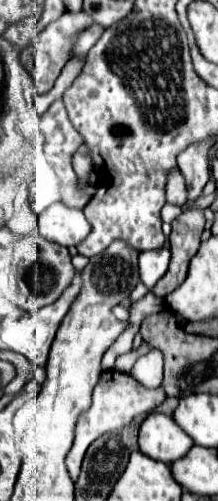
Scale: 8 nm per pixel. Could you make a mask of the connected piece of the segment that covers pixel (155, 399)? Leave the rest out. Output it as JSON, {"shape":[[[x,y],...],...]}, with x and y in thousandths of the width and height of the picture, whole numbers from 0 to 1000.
{"shape":[[[537,739],[472,743],[436,778],[427,778],[427,806],[408,810],[408,818],[390,818],[362,830],[362,842],[344,850],[344,878],[335,878],[335,890],[326,890],[326,898],[307,906],[307,918],[298,918],[335,962],[344,962],[344,954],[362,954],[381,910],[390,910],[390,902],[399,902],[399,894],[427,878],[445,878],[482,862],[546,858],[546,854],[583,850],[638,826],[683,826],[757,794],[766,790],[757,790],[757,778],[739,770],[729,774],[665,774],[665,770],[638,770],[638,762],[619,762],[619,754],[601,754],[592,747],[564,747],[564,743],[537,743]]]}

